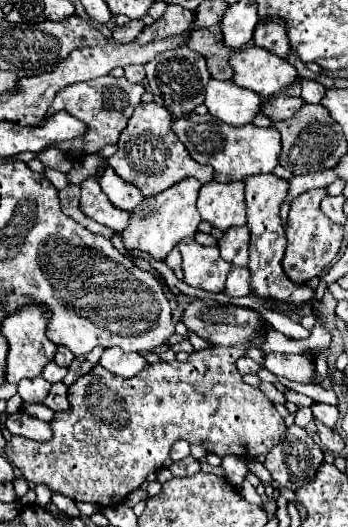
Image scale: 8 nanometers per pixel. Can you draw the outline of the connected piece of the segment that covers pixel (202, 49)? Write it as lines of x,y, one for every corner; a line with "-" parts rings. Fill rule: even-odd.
220,22
210,28
194,28
188,38
188,46
202,56
206,56
212,78
218,80
232,80
234,70
230,66
230,56
238,52
238,48
230,48
222,42

